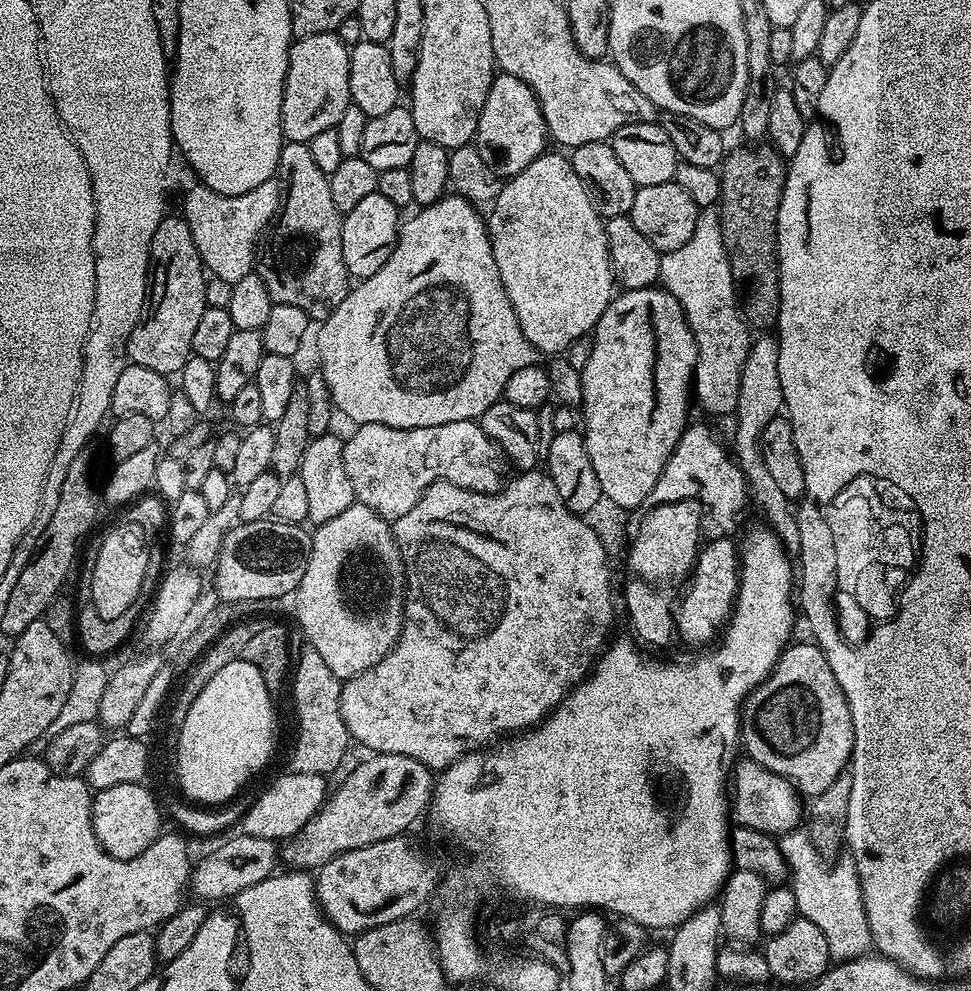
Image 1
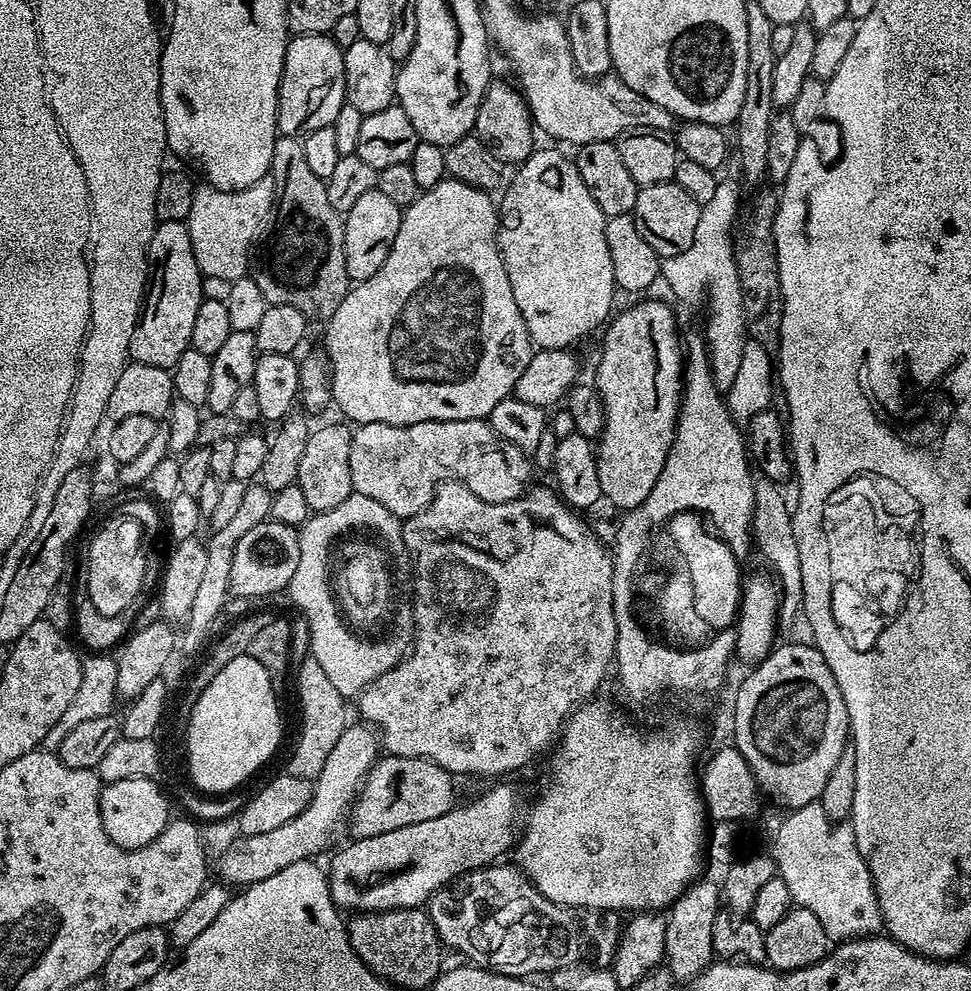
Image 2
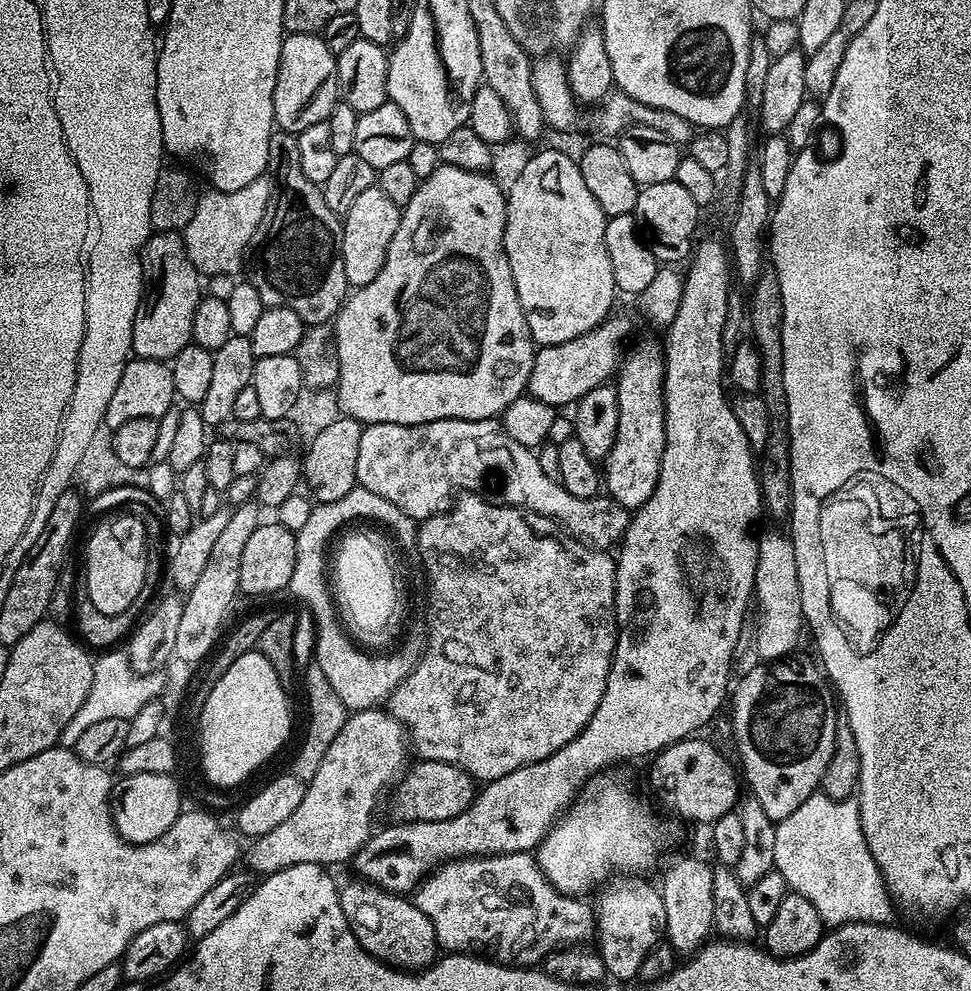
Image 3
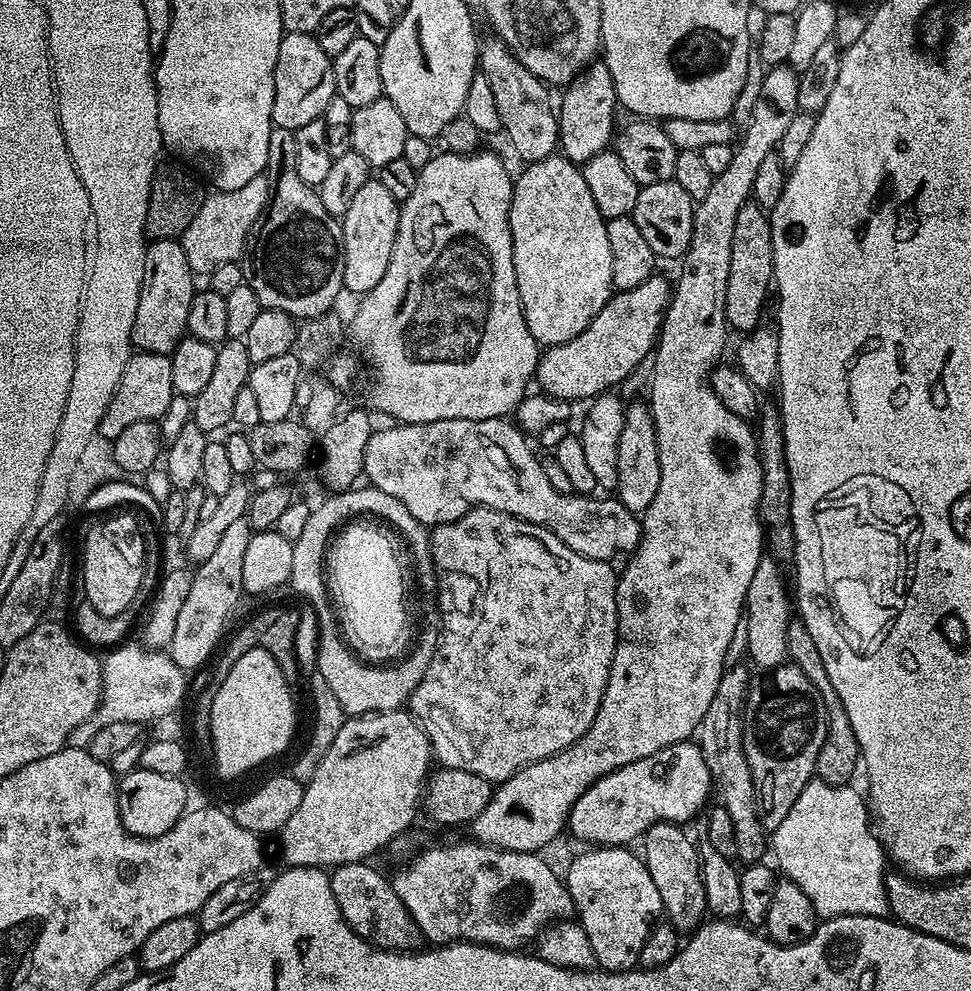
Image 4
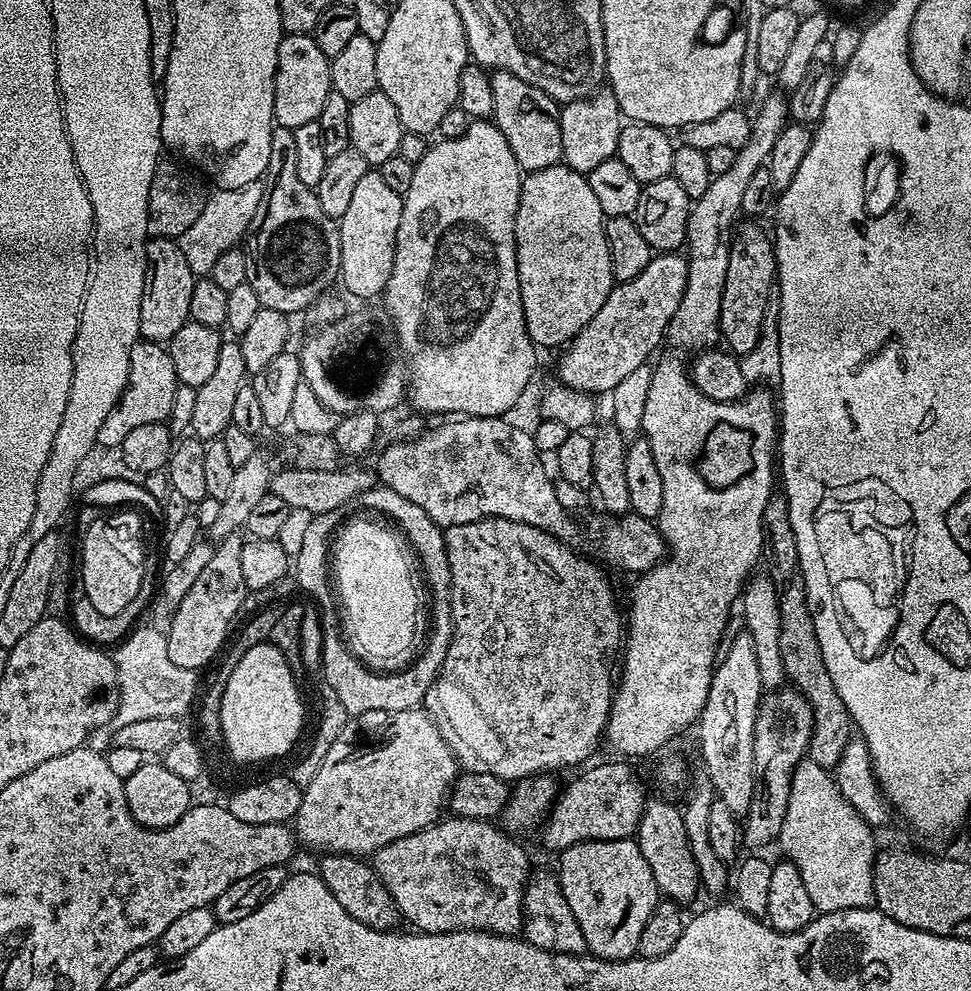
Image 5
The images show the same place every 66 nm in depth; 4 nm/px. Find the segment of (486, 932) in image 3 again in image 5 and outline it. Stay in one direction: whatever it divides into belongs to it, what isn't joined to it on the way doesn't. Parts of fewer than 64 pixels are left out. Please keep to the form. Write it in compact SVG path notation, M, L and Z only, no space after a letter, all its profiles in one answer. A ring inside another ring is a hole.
M452 814L439 822L423 828L422 831L414 833L406 838L398 838L386 846L382 846L378 851L371 853L370 863L378 878L390 890L390 898L398 906L401 917L409 920L411 927L418 932L429 932L438 934L439 932L461 932L462 930L474 930L475 932L493 932L499 936L515 936L521 931L524 922L524 886L528 882L530 867L528 868L528 852L519 844L519 839L513 838L507 831L498 827L492 820L471 820Z

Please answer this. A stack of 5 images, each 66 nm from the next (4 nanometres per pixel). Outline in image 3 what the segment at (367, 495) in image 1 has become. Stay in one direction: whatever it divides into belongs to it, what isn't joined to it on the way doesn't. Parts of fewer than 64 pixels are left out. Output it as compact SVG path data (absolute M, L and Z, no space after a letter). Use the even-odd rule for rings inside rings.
M499 419L490 420L435 420L425 424L369 424L358 442L357 485L389 502L394 502L410 519L417 522L428 520L440 512L447 512L450 501L457 494L480 494L489 488L497 492L499 503L504 506L523 506L529 512L536 512L555 520L568 535L576 540L601 550L608 550L619 545L628 528L629 509L614 502L607 494L597 494L590 498L574 498L559 481L552 481L546 476L531 448L522 446L504 432L504 425Z

